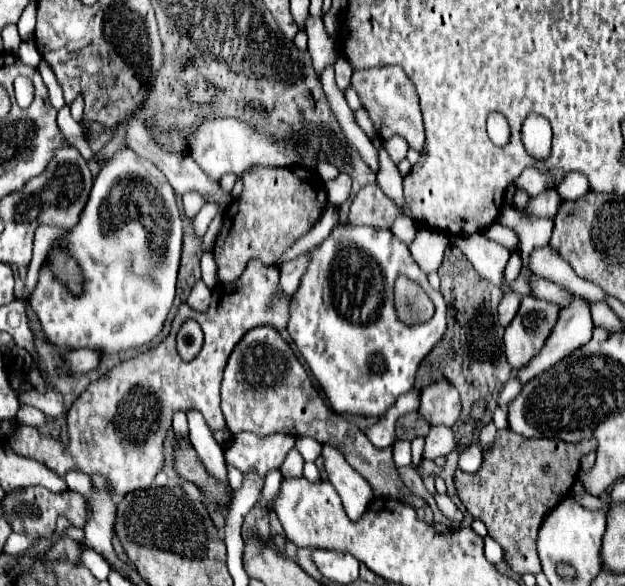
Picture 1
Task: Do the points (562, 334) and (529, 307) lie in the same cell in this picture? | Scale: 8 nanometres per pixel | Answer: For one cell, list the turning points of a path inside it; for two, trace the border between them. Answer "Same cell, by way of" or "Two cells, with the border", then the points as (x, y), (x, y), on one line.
Two cells, with the border (516, 373), (528, 366), (534, 359), (534, 356), (539, 354), (540, 350), (546, 345), (546, 340), (549, 338), (552, 330), (554, 330), (562, 307)

